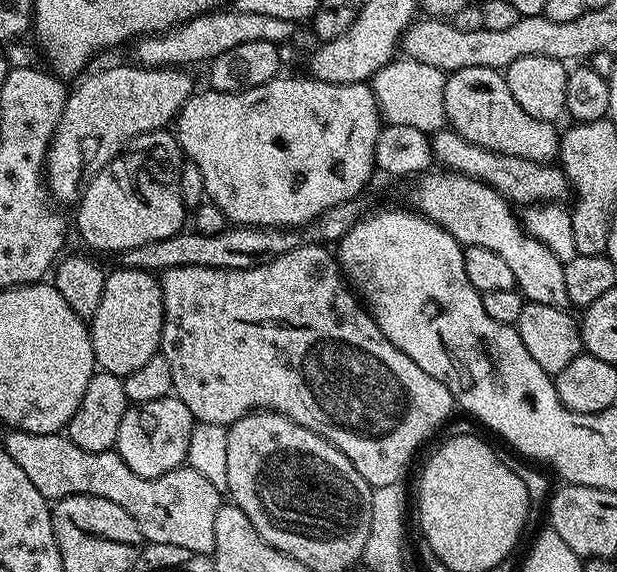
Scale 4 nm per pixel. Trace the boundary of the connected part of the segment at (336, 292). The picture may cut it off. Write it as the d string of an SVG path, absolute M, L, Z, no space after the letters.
M303 244L298 250L290 250L290 254L282 254L282 258L274 258L269 264L259 264L253 268L242 270L226 270L225 268L207 268L206 266L174 266L165 272L159 273L160 289L162 290L162 302L164 303L164 325L162 326L162 338L160 339L159 355L170 362L170 374L174 378L172 383L173 393L190 410L193 421L202 424L233 424L238 418L242 418L247 412L267 410L280 412L286 418L306 426L314 434L321 436L323 440L329 440L362 474L362 478L373 488L390 486L401 479L400 475L408 468L412 455L420 448L420 443L454 412L454 401L450 390L438 382L438 378L430 378L418 362L406 358L386 334L372 319L367 307L354 295L353 289L346 283L345 277L340 271L339 263L327 247L318 244Z

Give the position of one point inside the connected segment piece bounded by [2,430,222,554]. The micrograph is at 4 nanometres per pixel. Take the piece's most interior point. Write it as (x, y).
(179, 507)

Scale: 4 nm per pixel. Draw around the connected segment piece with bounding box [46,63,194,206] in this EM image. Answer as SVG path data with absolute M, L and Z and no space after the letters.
M120 64L117 68L104 68L101 72L94 73L93 76L85 75L79 81L81 84L69 91L68 101L62 110L62 118L58 122L56 132L52 135L52 141L48 147L46 161L48 191L51 192L53 200L61 205L72 206L79 202L92 179L115 156L119 156L125 148L129 147L133 140L137 140L147 132L167 129L180 115L180 107L194 94L192 80L184 73L187 71L183 67L146 68L129 64Z

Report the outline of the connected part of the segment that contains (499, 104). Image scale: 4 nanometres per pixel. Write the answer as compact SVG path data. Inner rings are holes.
M466 66L457 72L449 72L446 76L446 114L451 131L466 138L474 146L482 146L486 150L494 150L498 154L506 154L514 158L526 158L541 162L552 162L557 159L560 150L561 133L556 132L557 125L547 120L530 118L518 102L514 102L514 94L510 94L510 86L504 80L504 72L486 66Z

